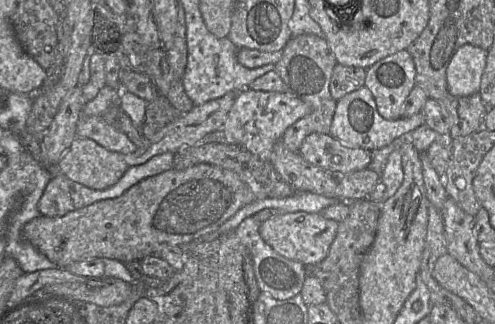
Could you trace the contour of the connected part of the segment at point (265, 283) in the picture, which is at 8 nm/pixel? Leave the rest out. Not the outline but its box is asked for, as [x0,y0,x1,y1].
[235,216,305,300]

